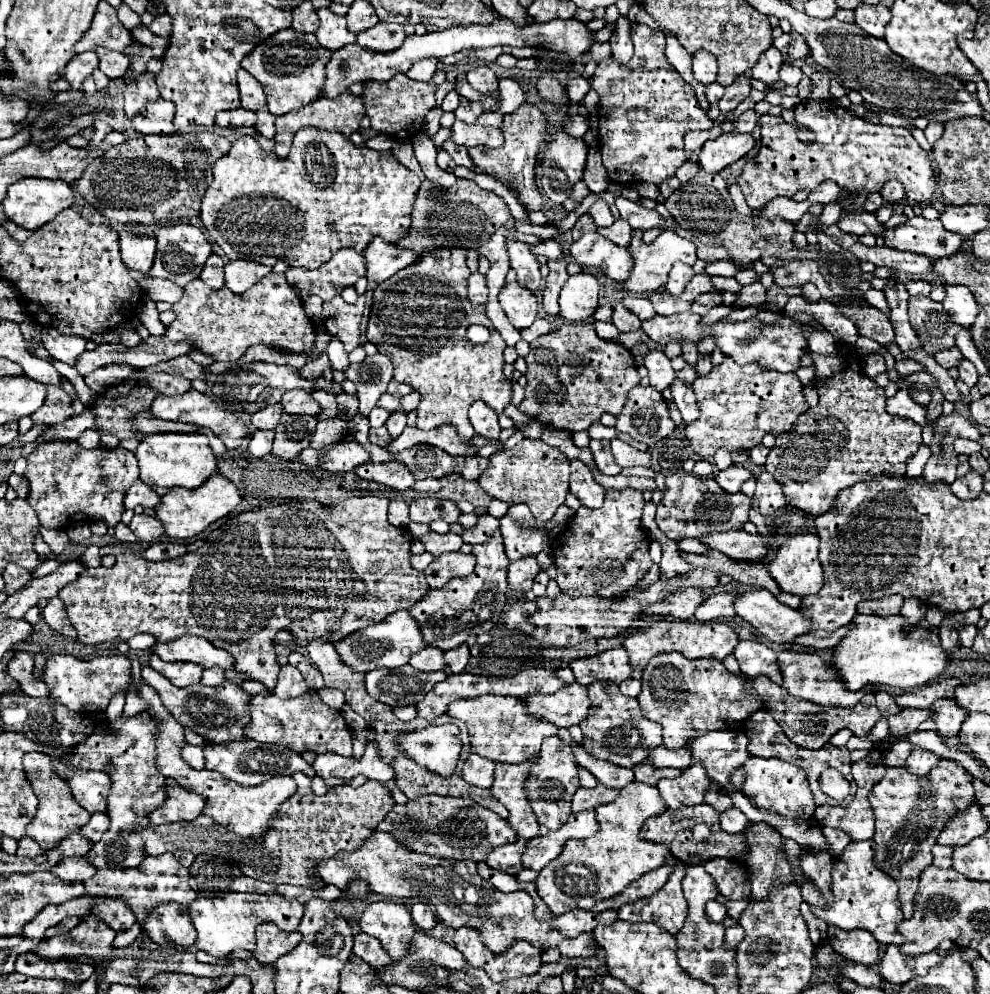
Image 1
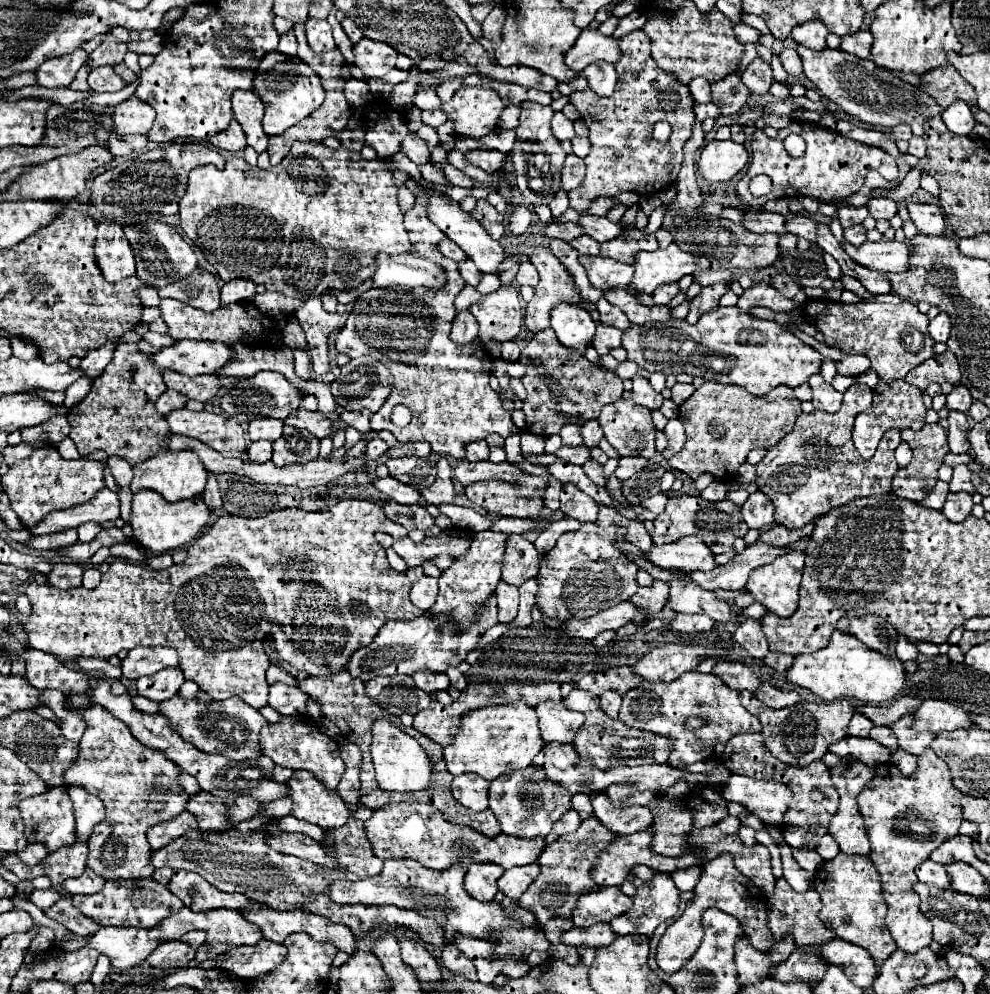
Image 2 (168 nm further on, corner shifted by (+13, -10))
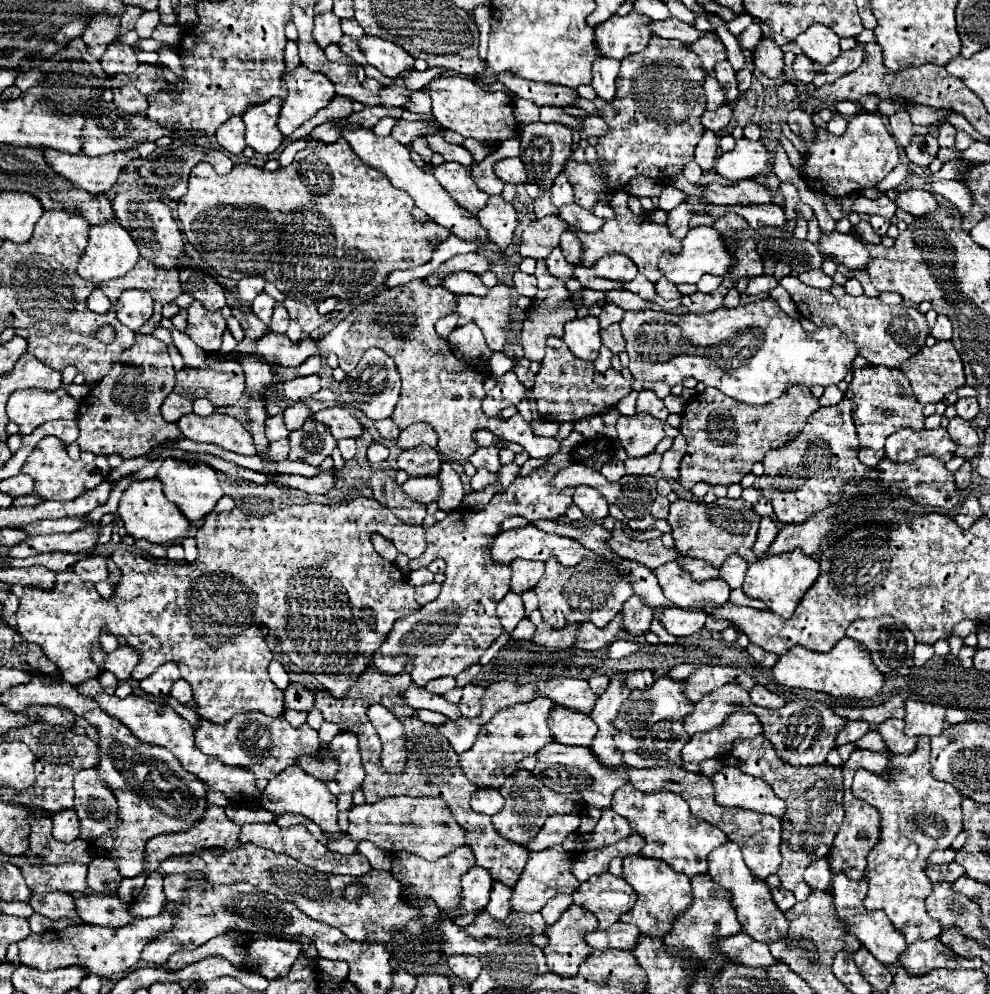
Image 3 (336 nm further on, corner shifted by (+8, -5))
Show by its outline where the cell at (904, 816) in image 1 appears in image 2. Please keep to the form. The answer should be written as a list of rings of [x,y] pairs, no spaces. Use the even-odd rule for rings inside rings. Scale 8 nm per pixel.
[[[927,747],[919,755],[917,763],[917,773],[913,773],[913,777],[903,777],[901,771],[891,763],[877,765],[871,783],[857,797],[859,811],[865,819],[865,829],[871,841],[869,857],[881,873],[883,897],[889,907],[889,917],[897,917],[885,919],[885,925],[891,931],[897,947],[907,953],[915,953],[931,943],[929,919],[919,911],[919,897],[913,893],[913,883],[917,883],[915,867],[925,861],[931,851],[941,845],[941,841],[957,835],[963,821],[963,793],[953,785],[951,769],[945,765],[945,761],[937,757],[931,747]],[[919,779],[925,779],[925,805],[923,785],[919,785]],[[893,841],[897,843],[897,849]]]

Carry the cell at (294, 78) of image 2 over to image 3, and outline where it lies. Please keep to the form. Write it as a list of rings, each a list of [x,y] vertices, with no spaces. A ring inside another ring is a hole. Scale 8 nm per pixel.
[[[288,72],[284,76],[284,84],[288,86],[288,96],[278,118],[278,128],[288,138],[298,126],[330,104],[330,100],[336,96],[336,88],[326,76],[318,72],[314,78],[304,80],[302,76],[298,78],[298,74]]]

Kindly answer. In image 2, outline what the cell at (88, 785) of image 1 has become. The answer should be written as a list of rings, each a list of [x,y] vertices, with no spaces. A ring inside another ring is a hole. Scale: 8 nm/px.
[[[69,787],[69,797],[75,811],[75,831],[77,839],[87,841],[93,833],[93,827],[105,819],[103,801],[91,793],[85,793],[81,787]]]

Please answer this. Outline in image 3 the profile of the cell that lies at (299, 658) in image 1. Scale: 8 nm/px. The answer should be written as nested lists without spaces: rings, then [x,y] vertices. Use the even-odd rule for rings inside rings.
[[[272,662],[272,664],[270,664],[270,678],[272,678],[272,682],[274,682],[280,690],[286,690],[288,684],[290,684],[288,672],[282,668],[280,662]]]

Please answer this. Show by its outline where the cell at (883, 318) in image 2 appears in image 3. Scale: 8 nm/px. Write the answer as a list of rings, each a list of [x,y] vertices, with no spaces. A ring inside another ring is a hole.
[[[786,276],[780,284],[788,290],[790,298],[796,302],[798,312],[814,322],[816,326],[836,326],[846,336],[850,336],[860,346],[860,356],[864,356],[870,364],[886,364],[888,368],[898,368],[906,362],[918,348],[924,348],[926,332],[926,318],[912,306],[888,306],[876,298],[868,296],[842,296],[834,298],[828,290],[818,290],[802,284],[796,276]]]

